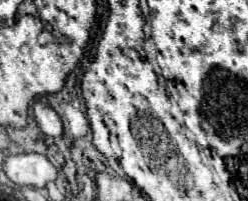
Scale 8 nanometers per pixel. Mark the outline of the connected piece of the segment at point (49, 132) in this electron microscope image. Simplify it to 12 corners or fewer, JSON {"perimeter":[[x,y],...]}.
{"perimeter":[[45,100],[33,102],[33,116],[45,136],[63,134],[59,114]]}

